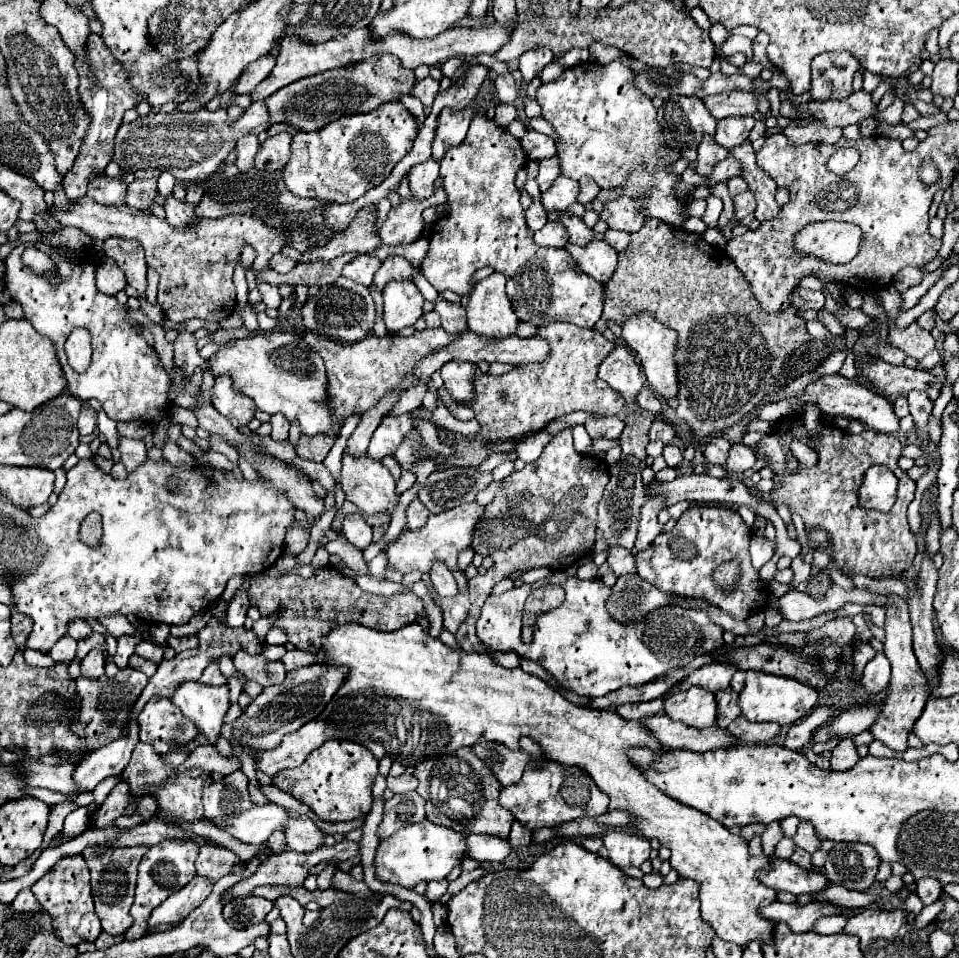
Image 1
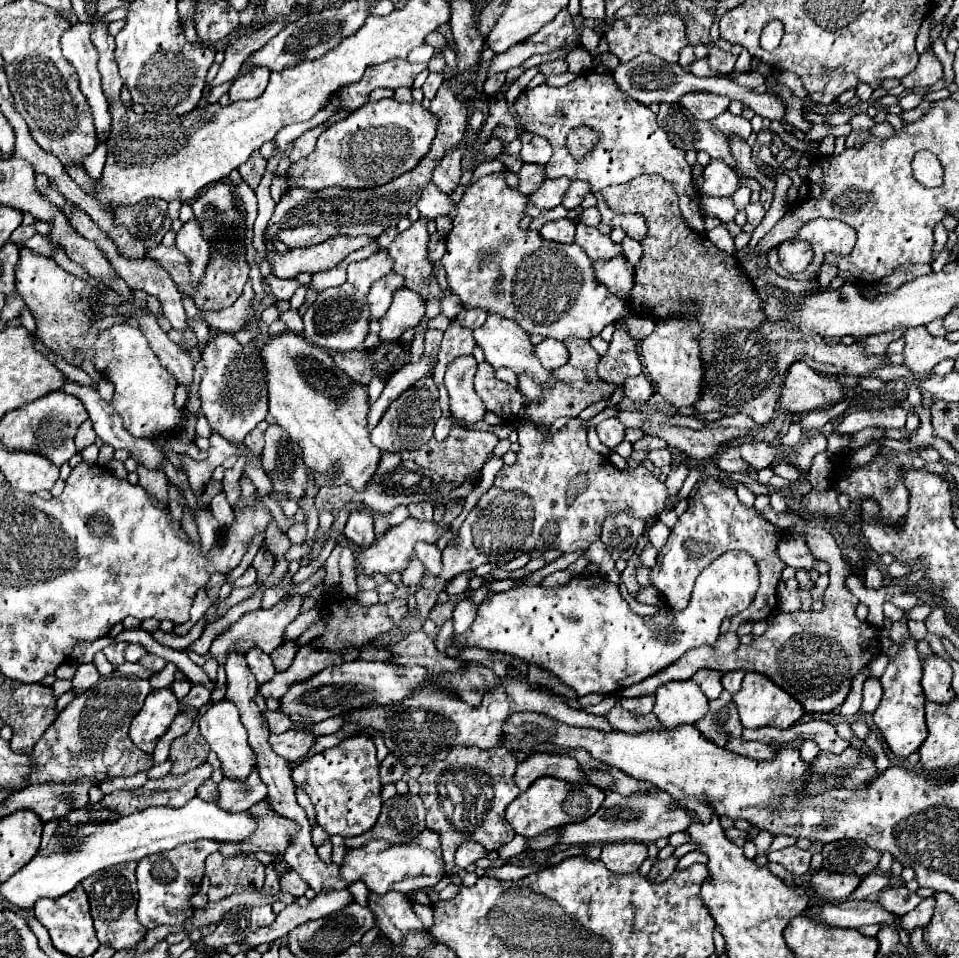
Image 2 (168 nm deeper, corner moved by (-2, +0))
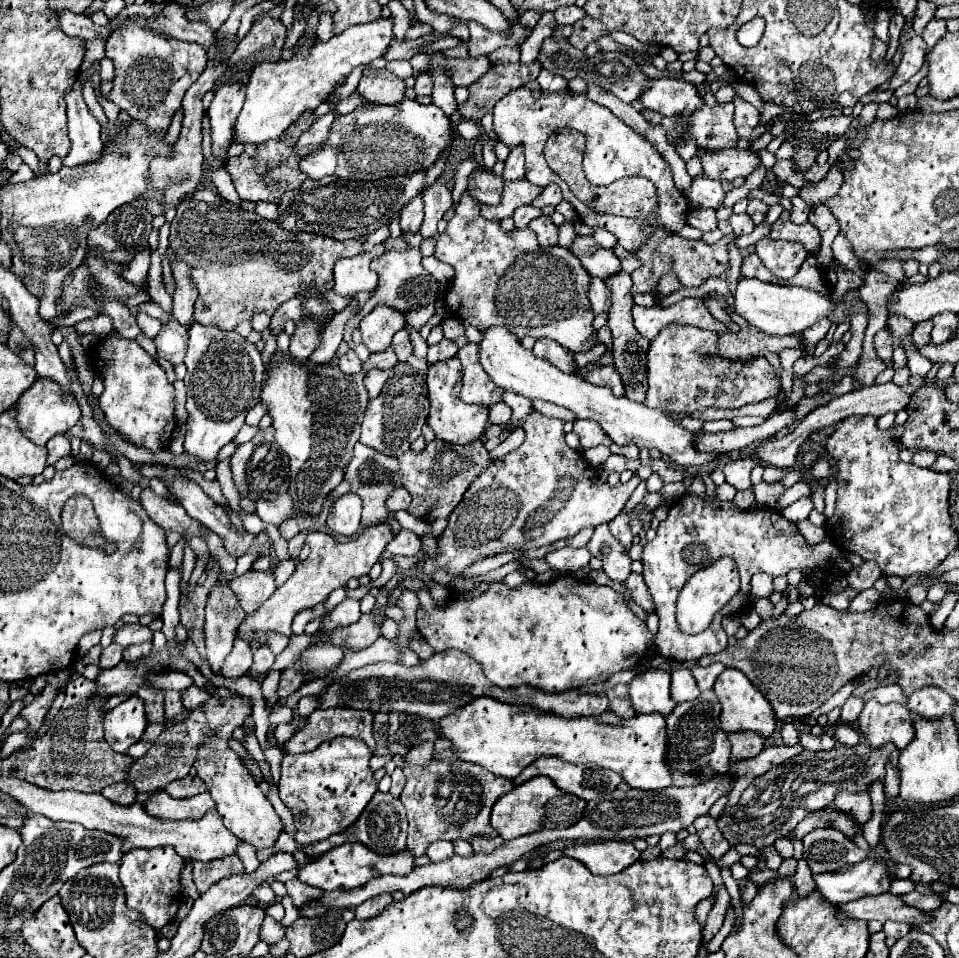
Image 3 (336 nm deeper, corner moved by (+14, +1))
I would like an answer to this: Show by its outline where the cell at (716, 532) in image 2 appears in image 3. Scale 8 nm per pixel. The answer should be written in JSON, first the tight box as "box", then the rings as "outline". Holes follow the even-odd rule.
{"box":[642,493,852,661],"outline":[[[686,493],[678,503],[674,503],[668,511],[668,517],[666,521],[662,521],[656,529],[656,537],[654,541],[646,543],[644,551],[642,551],[642,565],[644,565],[644,581],[654,597],[654,603],[656,603],[656,613],[660,617],[660,629],[658,629],[658,635],[656,635],[656,649],[662,657],[666,659],[676,659],[676,661],[688,661],[688,659],[700,659],[704,655],[712,655],[712,653],[718,653],[722,651],[720,647],[720,637],[724,637],[724,641],[728,639],[722,631],[722,625],[720,625],[720,619],[724,615],[730,615],[730,613],[736,613],[740,611],[740,607],[744,607],[748,603],[748,595],[750,595],[750,579],[754,573],[768,573],[772,577],[778,577],[778,575],[788,575],[792,569],[804,573],[806,579],[810,579],[814,585],[822,585],[826,581],[826,571],[830,573],[836,573],[840,571],[842,575],[850,573],[852,569],[852,563],[844,557],[842,549],[838,549],[836,545],[832,545],[830,541],[822,541],[818,545],[808,545],[808,541],[802,537],[802,533],[798,531],[798,525],[784,519],[778,511],[774,509],[764,509],[764,507],[754,507],[754,509],[746,509],[746,511],[740,511],[740,509],[712,509],[708,507],[700,497],[696,495],[690,495]],[[720,557],[732,557],[734,563],[738,565],[740,569],[740,593],[736,593],[736,597],[724,605],[724,609],[720,609],[720,613],[716,613],[712,625],[704,631],[704,633],[698,633],[696,637],[694,635],[686,635],[686,633],[680,633],[678,629],[678,623],[676,623],[676,599],[678,599],[678,593],[680,589],[686,585],[688,577],[692,577],[696,571],[712,565],[712,561],[718,561]]]}

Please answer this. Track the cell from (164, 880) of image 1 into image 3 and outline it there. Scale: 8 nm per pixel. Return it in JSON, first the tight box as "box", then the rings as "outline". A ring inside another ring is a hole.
{"box":[120,847,184,929],"outline":[[[172,847],[158,849],[132,849],[120,859],[120,881],[126,893],[126,905],[138,909],[146,923],[154,929],[162,929],[166,923],[176,919],[180,905],[180,871],[184,859]]]}

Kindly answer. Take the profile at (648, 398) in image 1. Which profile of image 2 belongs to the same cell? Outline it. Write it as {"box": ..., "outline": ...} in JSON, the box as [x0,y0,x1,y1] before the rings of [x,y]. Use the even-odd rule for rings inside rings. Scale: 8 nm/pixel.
{"box":[624,374,654,402],"outline":[[[640,374],[640,376],[628,378],[628,380],[624,382],[624,394],[626,394],[630,400],[636,400],[636,402],[648,402],[650,396],[654,394],[654,390],[652,390],[652,384],[650,384],[650,380],[646,378],[646,374]]]}

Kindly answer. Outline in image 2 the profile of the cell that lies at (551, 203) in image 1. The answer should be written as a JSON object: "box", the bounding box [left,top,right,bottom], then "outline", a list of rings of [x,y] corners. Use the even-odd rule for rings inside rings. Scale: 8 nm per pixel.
{"box":[526,176,572,218],"outline":[[[564,176],[556,178],[556,180],[546,180],[534,194],[530,194],[530,202],[526,206],[526,214],[530,214],[534,218],[542,210],[552,210],[552,208],[560,206],[570,184],[572,184],[572,180],[564,178]]]}

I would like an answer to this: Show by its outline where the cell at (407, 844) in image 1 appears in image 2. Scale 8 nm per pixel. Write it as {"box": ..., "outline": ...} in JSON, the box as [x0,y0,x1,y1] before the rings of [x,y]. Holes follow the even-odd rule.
{"box":[342,830,444,894],"outline":[[[424,830],[412,842],[408,844],[390,844],[384,840],[370,840],[362,848],[354,848],[346,854],[342,868],[342,878],[352,884],[356,880],[362,880],[368,890],[376,894],[386,894],[388,890],[410,894],[418,888],[436,886],[440,882],[440,876],[444,876],[444,858],[440,850],[440,834],[434,830]]]}

